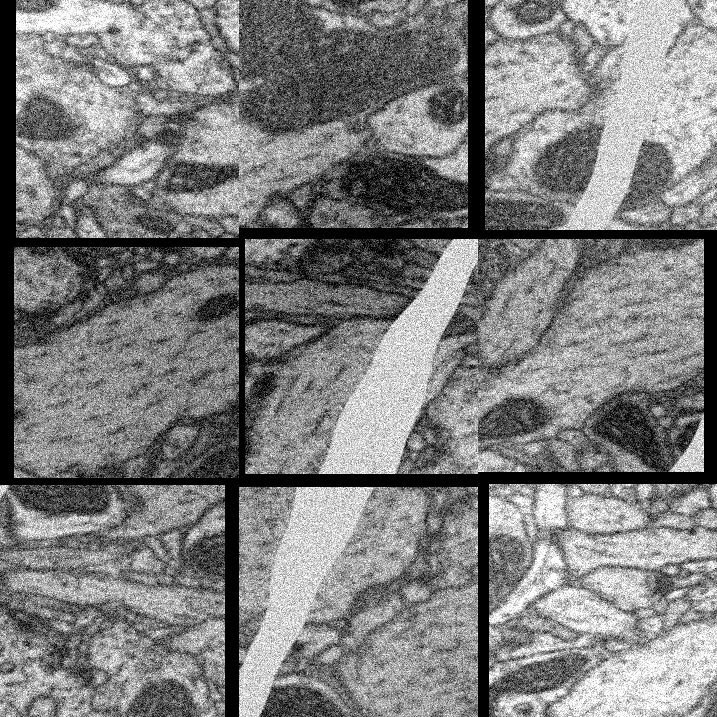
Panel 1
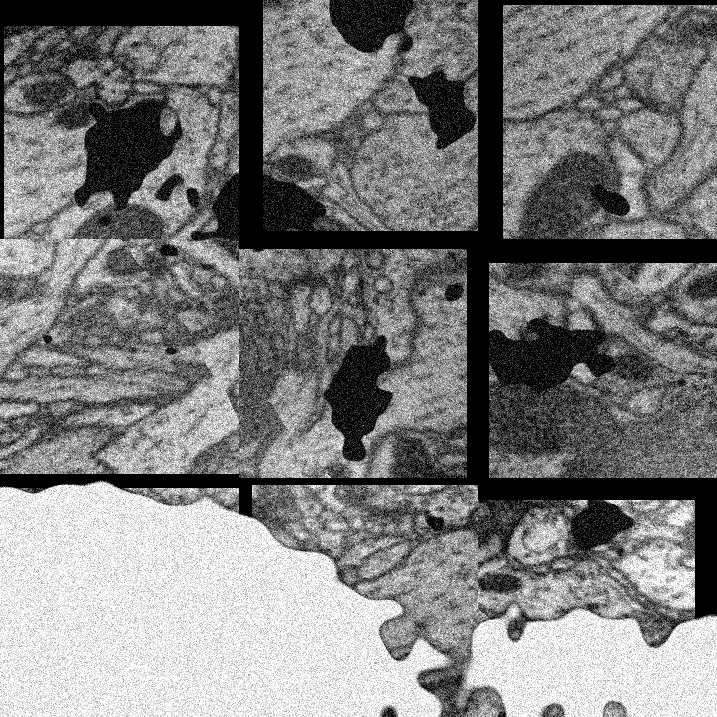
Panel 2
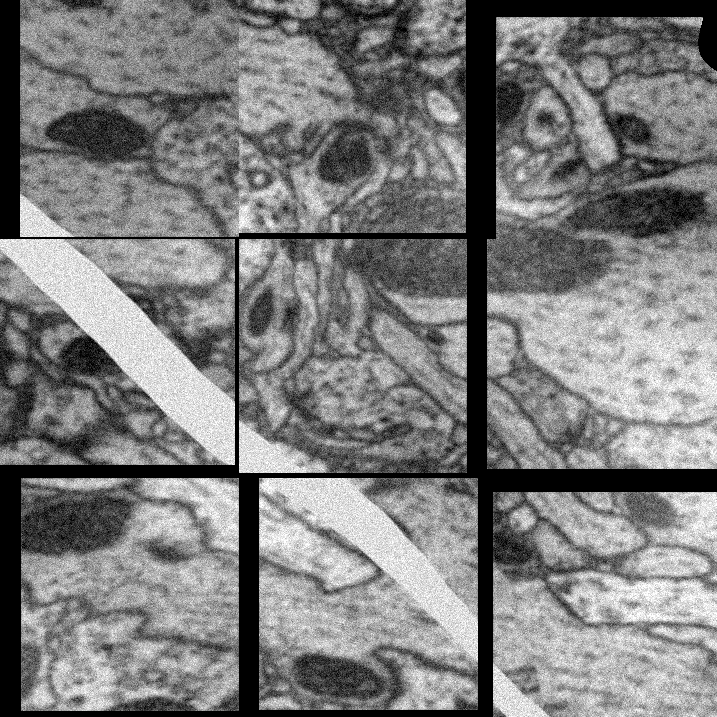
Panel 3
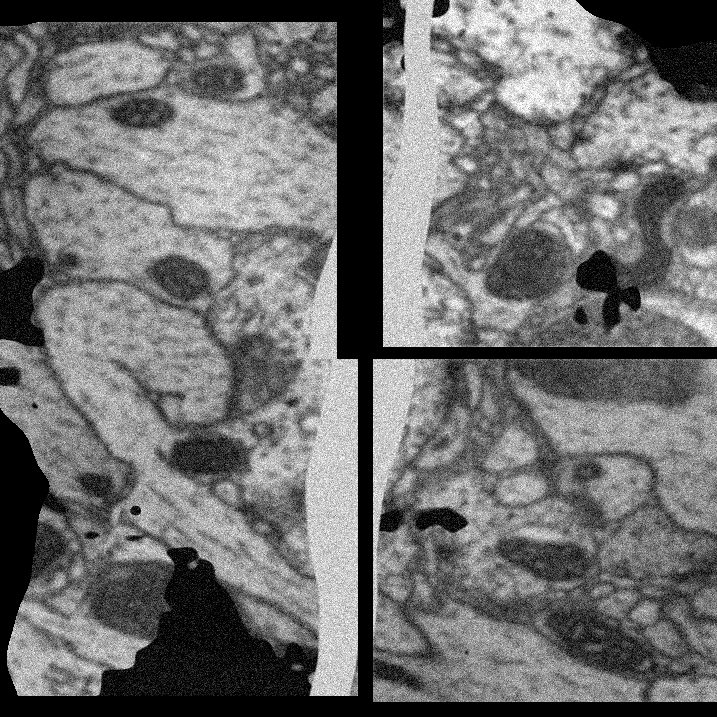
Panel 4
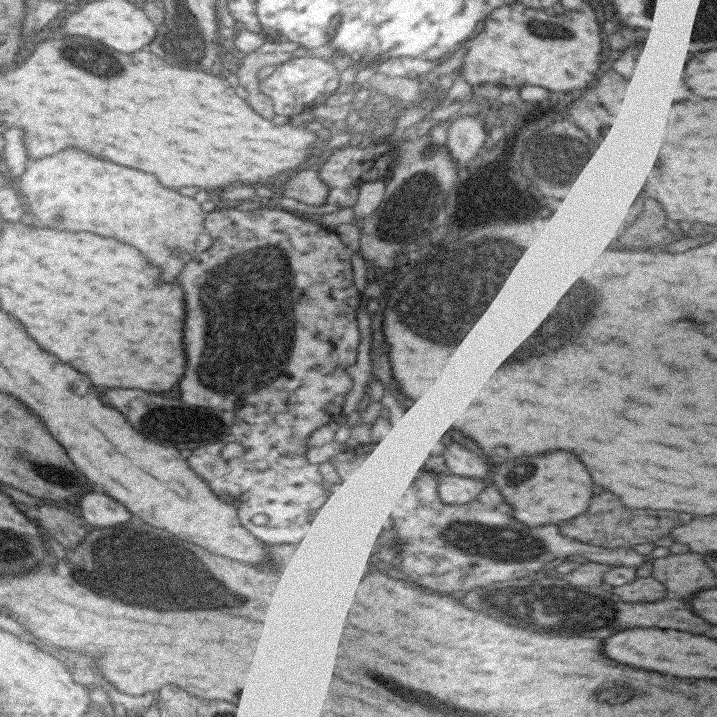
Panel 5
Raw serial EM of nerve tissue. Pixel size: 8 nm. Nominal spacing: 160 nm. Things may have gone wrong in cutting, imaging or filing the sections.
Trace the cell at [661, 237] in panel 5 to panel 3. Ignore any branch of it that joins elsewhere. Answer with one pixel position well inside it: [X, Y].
[562, 176]

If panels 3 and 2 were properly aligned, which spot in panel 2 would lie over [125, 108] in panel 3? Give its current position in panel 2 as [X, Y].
[77, 225]

